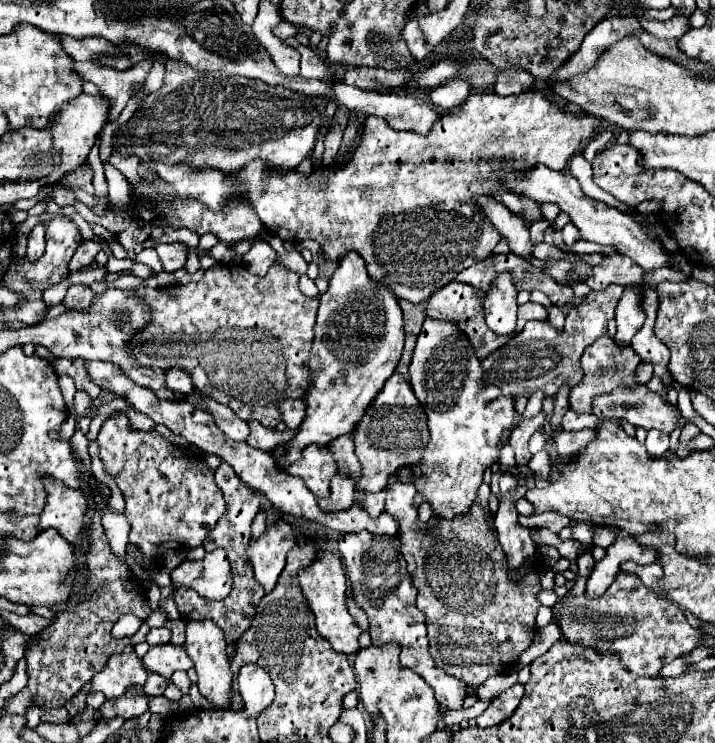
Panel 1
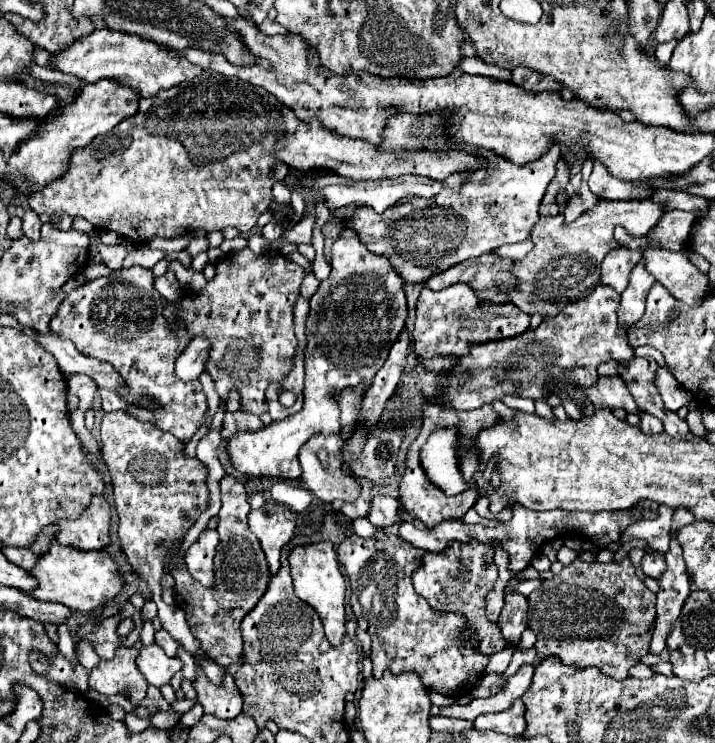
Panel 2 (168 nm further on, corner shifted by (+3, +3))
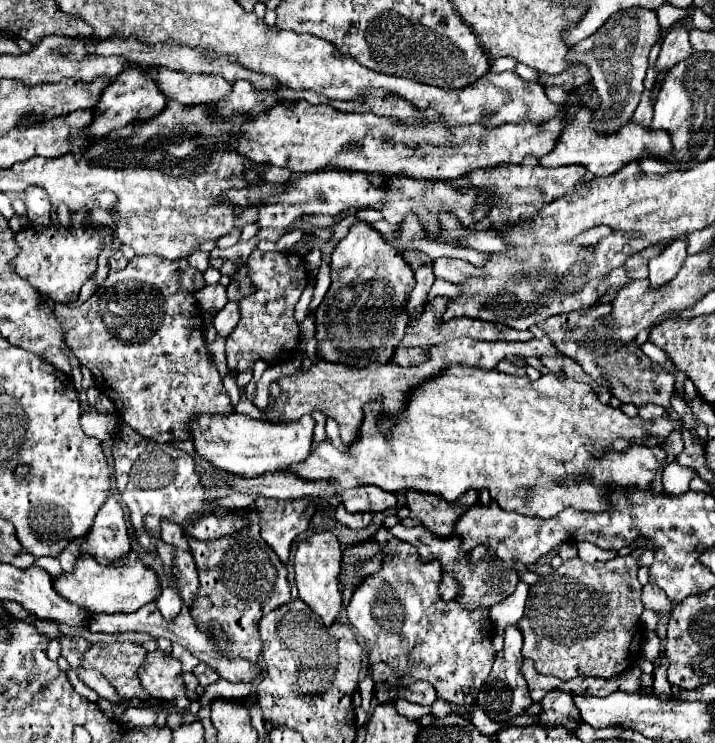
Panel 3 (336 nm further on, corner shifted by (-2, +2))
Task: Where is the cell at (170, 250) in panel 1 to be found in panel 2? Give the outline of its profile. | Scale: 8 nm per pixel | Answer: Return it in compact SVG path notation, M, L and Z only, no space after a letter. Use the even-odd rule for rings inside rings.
M196 236L196 238L192 238L192 242L184 248L184 252L188 252L190 256L196 256L198 252L202 252L202 250L206 250L206 248L208 248L206 238L204 238L204 236Z

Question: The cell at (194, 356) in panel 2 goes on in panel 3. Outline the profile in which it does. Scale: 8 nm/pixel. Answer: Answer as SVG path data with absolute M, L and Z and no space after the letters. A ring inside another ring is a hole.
M229 301L227 305L225 305L225 309L223 311L219 311L217 315L215 315L215 319L213 319L213 327L215 327L215 331L221 335L221 337L227 337L233 329L235 329L235 325L237 325L237 321L239 321L239 307L237 307L237 301Z

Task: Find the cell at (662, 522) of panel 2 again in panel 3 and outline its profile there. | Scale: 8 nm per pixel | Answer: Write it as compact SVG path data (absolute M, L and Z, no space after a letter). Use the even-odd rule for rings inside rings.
M677 461L663 469L663 489L667 495L681 495L689 491L689 483L695 477L695 471L681 467Z

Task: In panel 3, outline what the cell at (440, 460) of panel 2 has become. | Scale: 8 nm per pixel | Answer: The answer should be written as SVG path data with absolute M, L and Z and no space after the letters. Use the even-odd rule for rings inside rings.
M451 365L445 367L439 375L433 375L433 381L425 381L421 387L409 391L403 413L393 419L391 437L385 437L385 433L379 431L381 415L383 399L377 397L363 407L363 425L359 429L359 437L353 441L353 445L347 447L345 453L333 447L329 439L325 439L315 449L311 449L305 461L283 467L283 471L289 471L305 481L333 479L345 489L363 485L375 485L391 493L417 489L425 493L437 493L449 503L461 497L469 487L487 487L491 497L497 499L505 511L519 511L523 515L549 519L569 505L583 511L607 509L607 497L603 495L605 489L647 489L655 477L655 471L665 461L663 447L645 447L637 443L641 437L649 435L641 417L627 417L621 409L613 409L601 403L591 385L579 383L575 379L557 379L553 373L541 375L537 381L529 381L527 375L513 377L499 373L497 369L481 371ZM619 437L631 441L629 451L619 453L611 449L611 443ZM585 443L593 443L599 455L591 457L585 449ZM555 479L563 479L565 483L555 485Z

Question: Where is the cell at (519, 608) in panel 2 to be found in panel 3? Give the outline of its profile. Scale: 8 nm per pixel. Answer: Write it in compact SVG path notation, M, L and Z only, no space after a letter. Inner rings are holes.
M509 625L505 629L505 647L503 651L495 657L493 669L489 679L483 683L479 695L477 695L477 705L481 711L485 711L493 721L501 723L501 721L509 721L517 715L523 715L531 705L533 699L529 697L529 689L527 683L521 675L521 663L523 663L523 655L521 655L521 643L523 643L523 635L517 629L517 625Z

